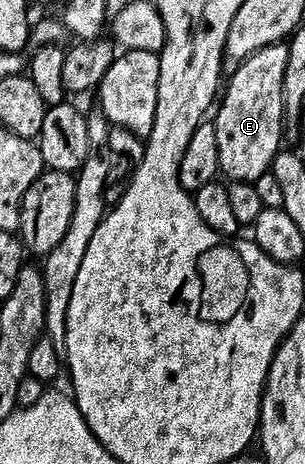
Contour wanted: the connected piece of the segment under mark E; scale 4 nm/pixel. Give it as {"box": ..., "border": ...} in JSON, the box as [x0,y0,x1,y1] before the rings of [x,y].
{"box":[212,44,288,182],"border":[[[288,44],[259,47],[224,82],[212,123],[219,146],[219,170],[229,176],[230,182],[257,181],[259,175],[270,172],[275,155],[282,148],[281,132],[287,128],[283,85],[288,58]]]}

